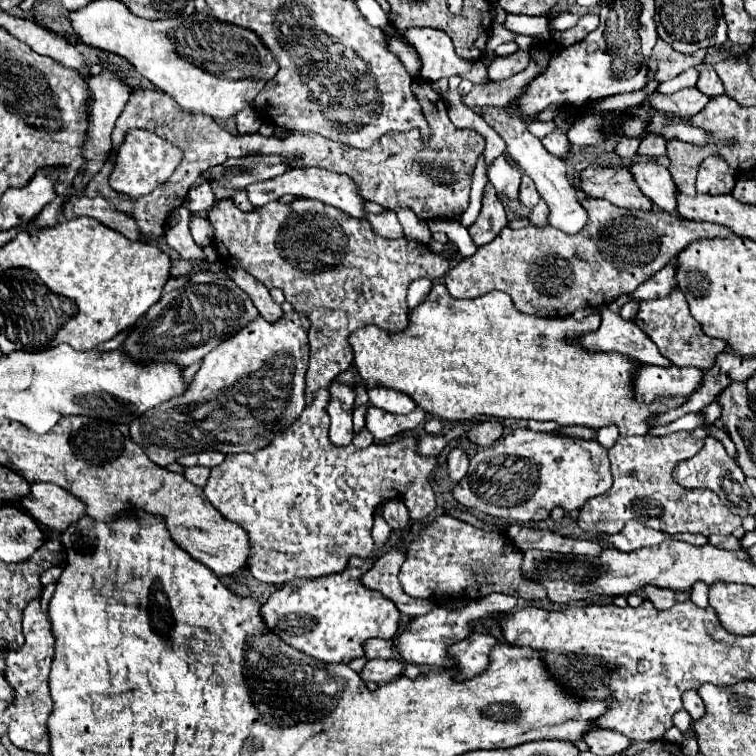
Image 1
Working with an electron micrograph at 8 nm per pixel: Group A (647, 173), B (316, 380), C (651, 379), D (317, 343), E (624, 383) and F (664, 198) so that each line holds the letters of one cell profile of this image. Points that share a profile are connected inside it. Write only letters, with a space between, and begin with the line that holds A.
A F
B D
C
E

